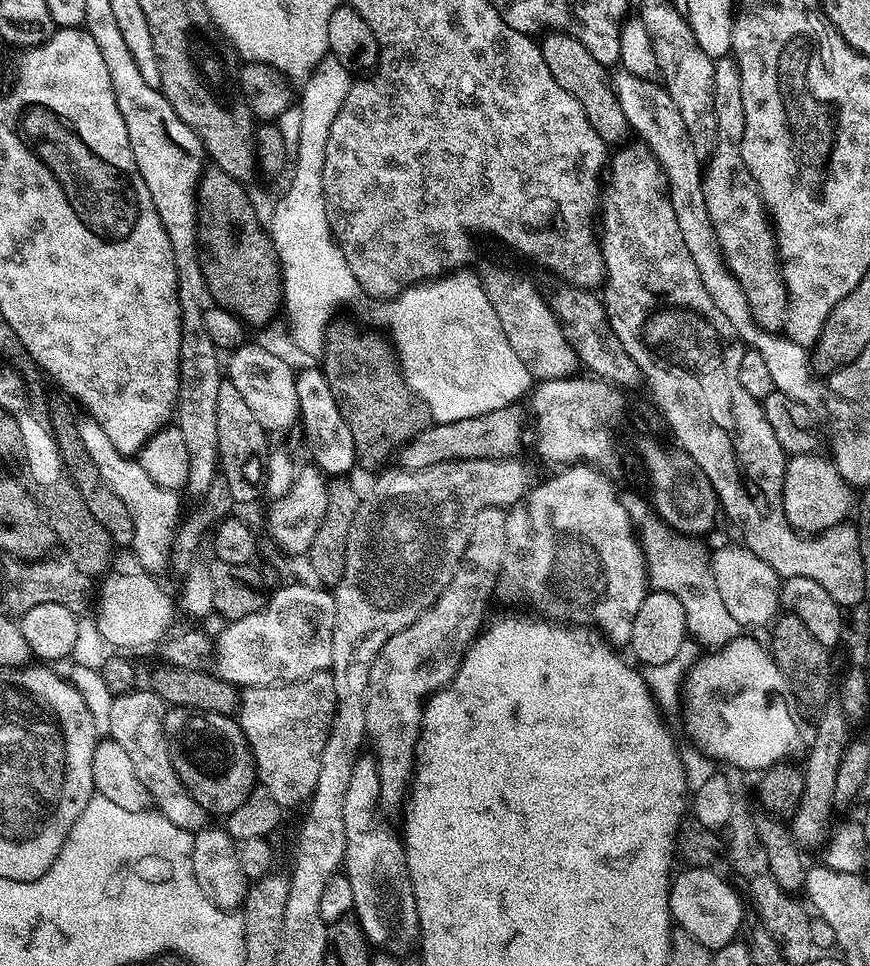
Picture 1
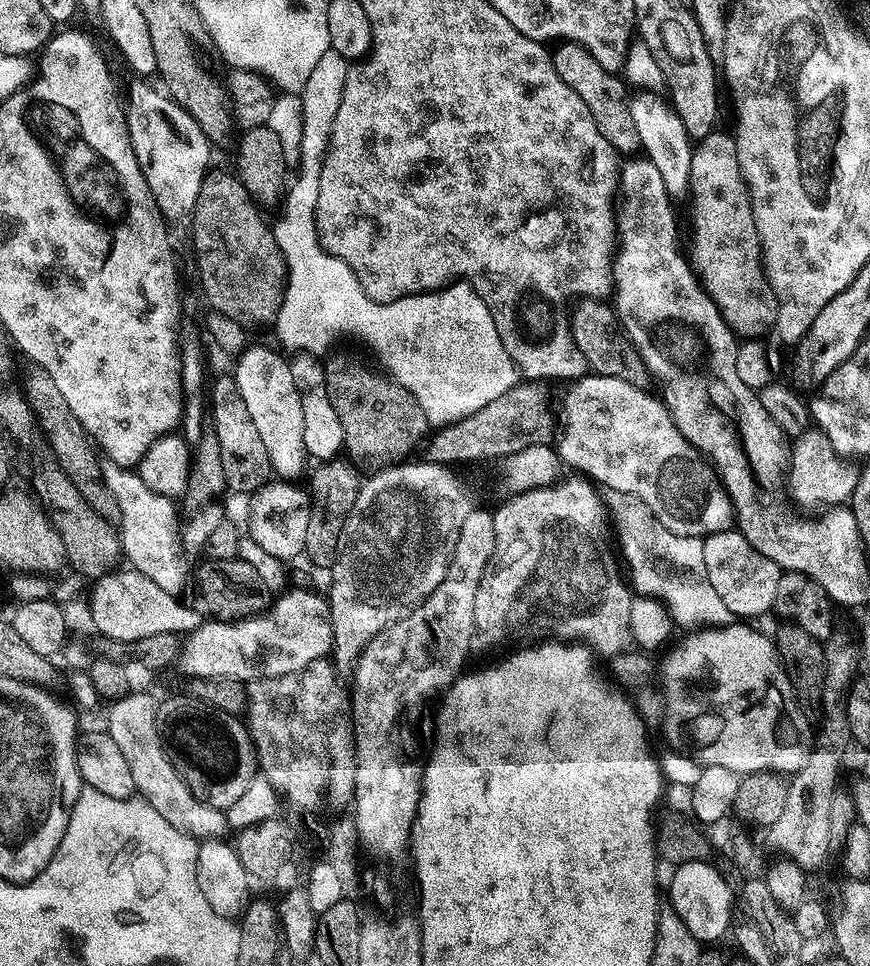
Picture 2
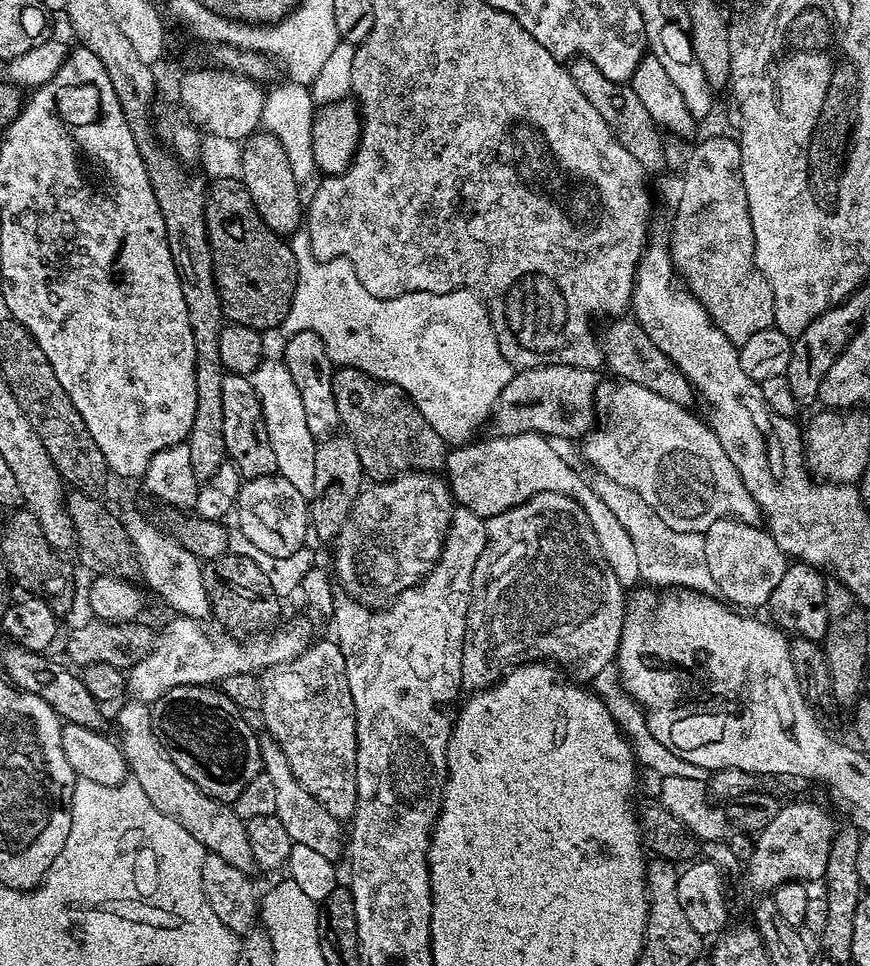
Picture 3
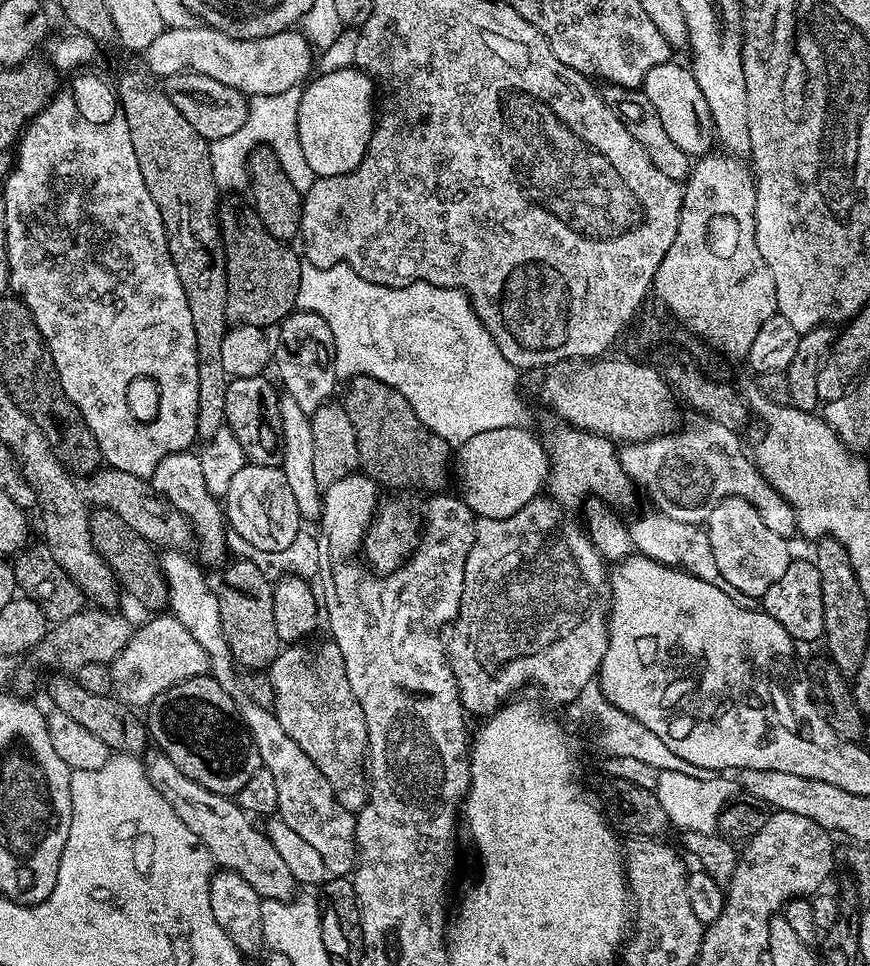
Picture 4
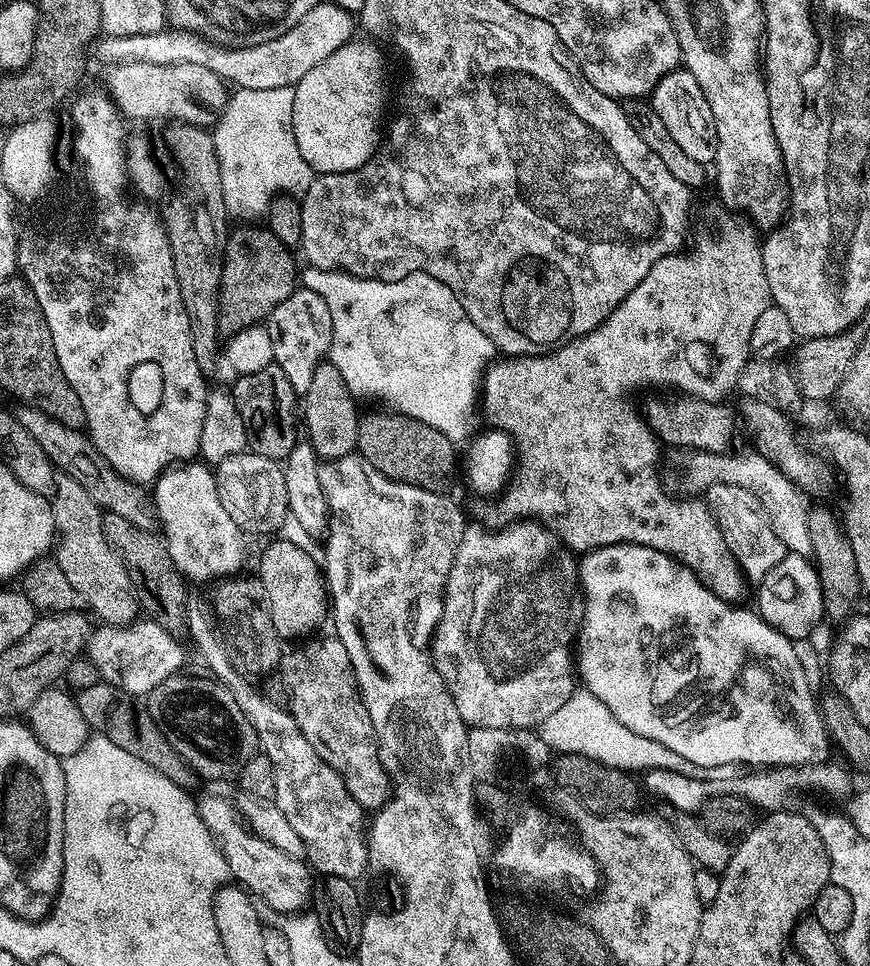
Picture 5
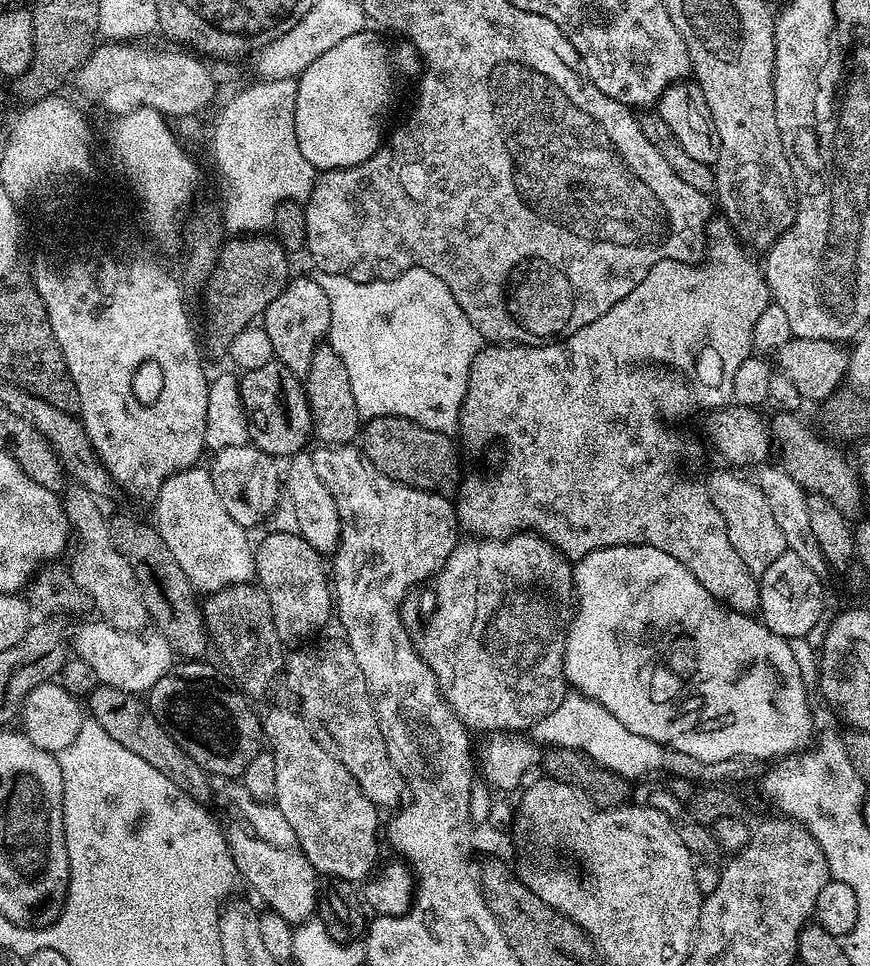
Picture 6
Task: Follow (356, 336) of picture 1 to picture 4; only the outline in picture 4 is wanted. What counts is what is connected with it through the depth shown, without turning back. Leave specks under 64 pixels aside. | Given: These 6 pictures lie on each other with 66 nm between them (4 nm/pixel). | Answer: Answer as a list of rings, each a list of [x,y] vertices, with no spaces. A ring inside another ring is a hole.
[[[354,376],[347,384],[342,407],[354,425],[363,475],[388,488],[421,488],[427,494],[447,489],[444,487],[450,484],[453,449],[414,414],[410,402],[406,402],[398,390],[378,382],[378,378]]]

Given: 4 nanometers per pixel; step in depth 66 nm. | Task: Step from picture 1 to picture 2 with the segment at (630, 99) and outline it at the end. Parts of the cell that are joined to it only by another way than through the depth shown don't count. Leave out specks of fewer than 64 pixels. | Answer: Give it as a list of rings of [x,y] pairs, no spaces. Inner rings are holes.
[[[639,93],[629,103],[629,112],[638,130],[640,144],[645,157],[658,166],[658,174],[662,174],[662,183],[673,201],[689,195],[690,186],[690,158],[694,147],[692,137],[682,125],[682,120],[671,108],[671,105],[657,93]]]

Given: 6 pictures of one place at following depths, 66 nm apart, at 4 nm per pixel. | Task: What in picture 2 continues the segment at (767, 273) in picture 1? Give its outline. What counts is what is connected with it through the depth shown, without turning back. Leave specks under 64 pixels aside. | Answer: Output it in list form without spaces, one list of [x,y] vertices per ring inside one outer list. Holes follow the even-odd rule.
[[[721,130],[699,137],[690,158],[692,252],[690,263],[704,291],[716,301],[733,332],[760,338],[776,322],[776,295],[764,274],[760,235],[754,222],[748,184],[738,166],[736,137]]]

